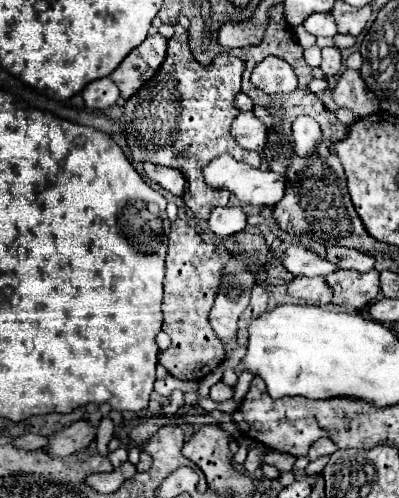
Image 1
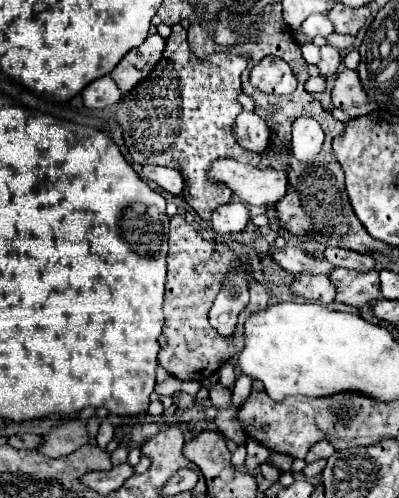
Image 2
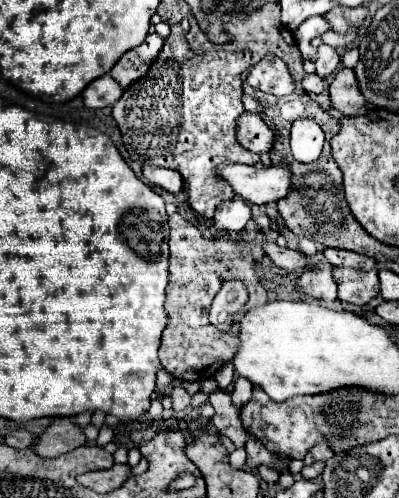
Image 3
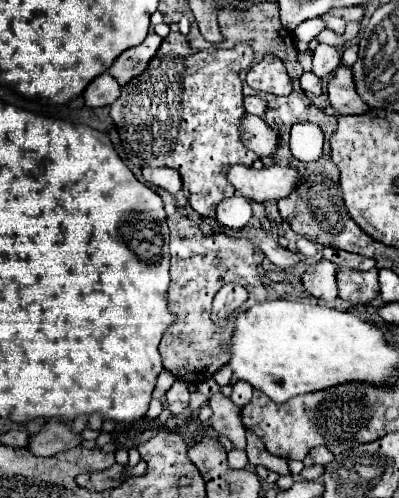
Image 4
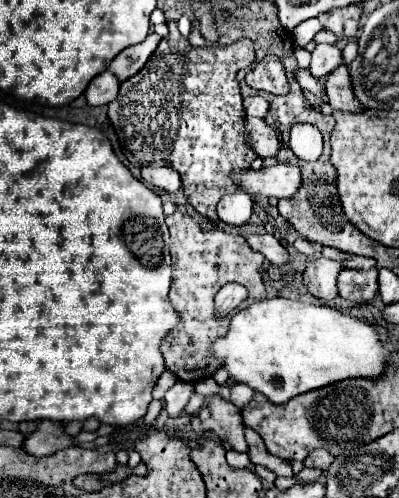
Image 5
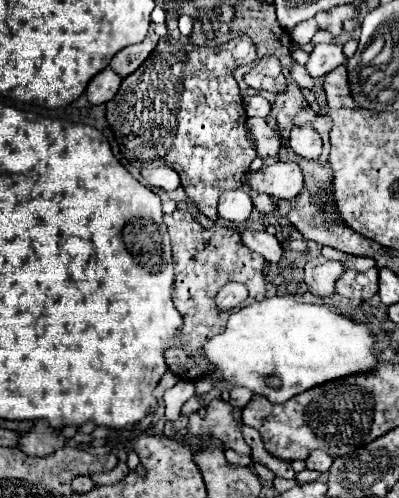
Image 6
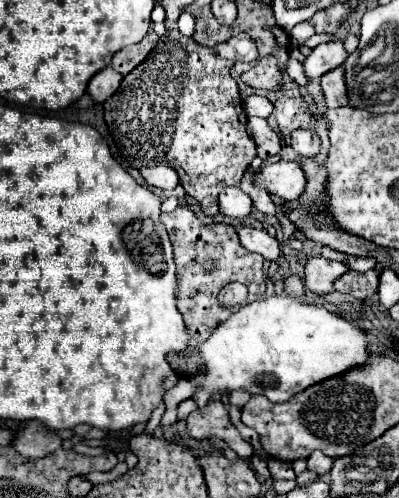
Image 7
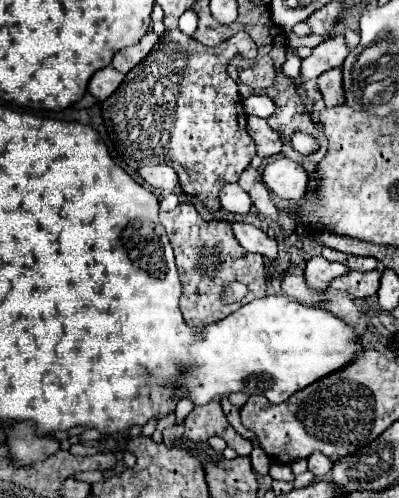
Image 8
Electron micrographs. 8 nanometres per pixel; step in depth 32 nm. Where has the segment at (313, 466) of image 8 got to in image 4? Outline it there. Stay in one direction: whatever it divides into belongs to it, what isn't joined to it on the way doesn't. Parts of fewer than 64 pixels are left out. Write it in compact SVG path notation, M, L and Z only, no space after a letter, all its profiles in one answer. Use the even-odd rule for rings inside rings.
M314 448L306 458L304 458L304 466L314 466L314 464L320 464L320 466L328 466L328 462L334 460L334 454L328 452L326 448Z

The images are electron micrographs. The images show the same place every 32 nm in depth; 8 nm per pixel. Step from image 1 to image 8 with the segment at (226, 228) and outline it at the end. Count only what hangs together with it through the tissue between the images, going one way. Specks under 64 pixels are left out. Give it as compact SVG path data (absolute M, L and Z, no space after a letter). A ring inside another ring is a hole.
M226 184L222 190L220 190L220 202L222 202L222 208L228 210L228 212L234 212L234 214L246 214L252 206L252 200L248 196L246 190L240 188L240 184Z

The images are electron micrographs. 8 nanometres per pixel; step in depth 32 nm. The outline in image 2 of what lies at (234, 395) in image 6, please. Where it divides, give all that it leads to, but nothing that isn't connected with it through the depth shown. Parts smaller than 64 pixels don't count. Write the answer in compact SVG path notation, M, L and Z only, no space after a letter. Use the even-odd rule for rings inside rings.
M244 374L238 376L238 380L236 380L236 384L234 384L234 390L232 390L232 404L234 404L236 408L240 408L240 406L248 400L250 388L252 388L250 378L244 376Z

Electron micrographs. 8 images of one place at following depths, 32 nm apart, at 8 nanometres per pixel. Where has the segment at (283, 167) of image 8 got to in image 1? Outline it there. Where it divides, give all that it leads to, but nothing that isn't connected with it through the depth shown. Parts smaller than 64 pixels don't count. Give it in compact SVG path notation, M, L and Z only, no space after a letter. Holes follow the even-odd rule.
M224 154L218 156L216 160L212 160L206 168L204 168L204 178L212 188L226 188L230 190L240 202L244 204L256 204L256 206L274 206L286 190L286 180L284 174L272 172L272 170L260 170L260 168L252 168L244 162L234 160L232 156Z

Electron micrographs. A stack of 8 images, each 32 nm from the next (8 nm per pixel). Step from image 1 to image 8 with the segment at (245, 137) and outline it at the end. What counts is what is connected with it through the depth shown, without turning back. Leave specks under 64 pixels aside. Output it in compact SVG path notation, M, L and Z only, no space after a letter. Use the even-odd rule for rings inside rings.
M248 116L248 134L256 142L260 158L268 158L268 156L274 156L274 154L282 152L280 134L274 132L268 126L266 120L256 118L256 116Z

